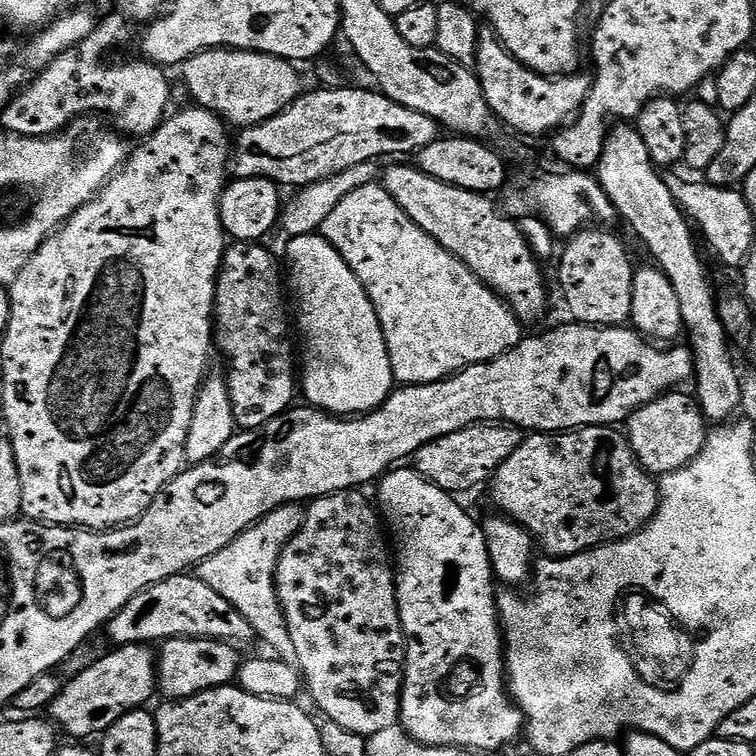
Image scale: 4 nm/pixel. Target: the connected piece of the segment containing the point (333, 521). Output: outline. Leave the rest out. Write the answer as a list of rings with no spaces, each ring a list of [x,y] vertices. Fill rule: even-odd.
[[[349,490],[336,492],[333,496],[321,496],[307,505],[304,521],[298,530],[290,538],[288,545],[282,550],[282,554],[276,563],[276,593],[278,602],[284,611],[286,626],[290,630],[290,638],[294,641],[294,650],[298,654],[296,664],[301,673],[306,692],[312,695],[312,700],[324,711],[327,719],[338,722],[338,726],[346,726],[346,730],[354,730],[354,734],[365,738],[378,734],[378,730],[397,727],[400,718],[400,689],[404,686],[404,653],[406,641],[404,631],[400,625],[400,611],[396,601],[396,578],[394,564],[390,559],[390,548],[384,545],[386,532],[382,527],[381,517],[374,507],[373,501],[363,496],[363,491]]]

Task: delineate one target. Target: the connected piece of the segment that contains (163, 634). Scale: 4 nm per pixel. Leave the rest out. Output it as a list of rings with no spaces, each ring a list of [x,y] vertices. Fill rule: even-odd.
[[[194,574],[171,576],[142,590],[114,614],[106,624],[107,630],[109,638],[113,640],[111,643],[116,646],[148,644],[152,640],[176,640],[179,636],[199,640],[227,640],[236,646],[246,643],[248,639],[252,640],[254,636],[250,622],[246,622],[246,618],[242,618],[242,614],[238,614],[238,610],[234,610],[234,606],[222,598],[222,594],[210,590],[210,586],[206,586],[206,582]]]

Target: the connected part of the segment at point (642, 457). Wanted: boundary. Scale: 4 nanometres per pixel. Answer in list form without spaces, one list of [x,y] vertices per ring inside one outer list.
[[[669,390],[663,396],[655,396],[626,421],[628,444],[644,471],[649,474],[676,472],[684,468],[704,445],[706,421],[700,412],[700,405],[691,395],[683,396],[680,392],[683,391]]]

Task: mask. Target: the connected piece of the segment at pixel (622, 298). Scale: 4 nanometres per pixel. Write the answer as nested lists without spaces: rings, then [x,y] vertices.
[[[600,226],[585,227],[565,243],[568,245],[565,246],[564,253],[560,256],[560,292],[564,295],[564,304],[568,307],[569,314],[572,315],[569,317],[571,317],[575,323],[588,324],[591,328],[618,328],[627,325],[632,319],[632,295],[634,294],[634,282],[632,281],[632,277],[634,275],[634,263],[632,264],[631,258],[628,257],[628,252],[624,249],[623,242],[620,241],[614,233],[608,231],[612,230],[605,230]]]

